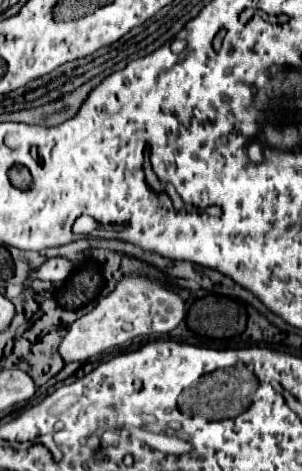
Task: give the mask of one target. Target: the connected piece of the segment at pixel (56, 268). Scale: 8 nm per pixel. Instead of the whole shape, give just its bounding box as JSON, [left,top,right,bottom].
[31,257,75,281]

